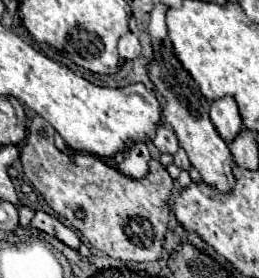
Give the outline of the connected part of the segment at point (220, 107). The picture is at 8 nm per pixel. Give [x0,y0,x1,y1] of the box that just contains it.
[209,96,241,144]

